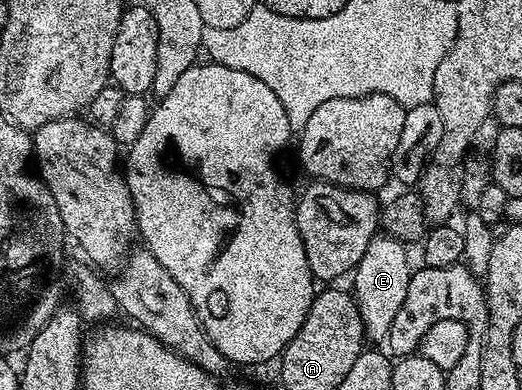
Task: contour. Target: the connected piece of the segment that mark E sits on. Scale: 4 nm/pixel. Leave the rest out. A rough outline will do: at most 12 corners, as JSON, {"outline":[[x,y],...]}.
{"outline":[[378,235],[351,274],[366,338],[384,342],[407,299],[406,246]]}

